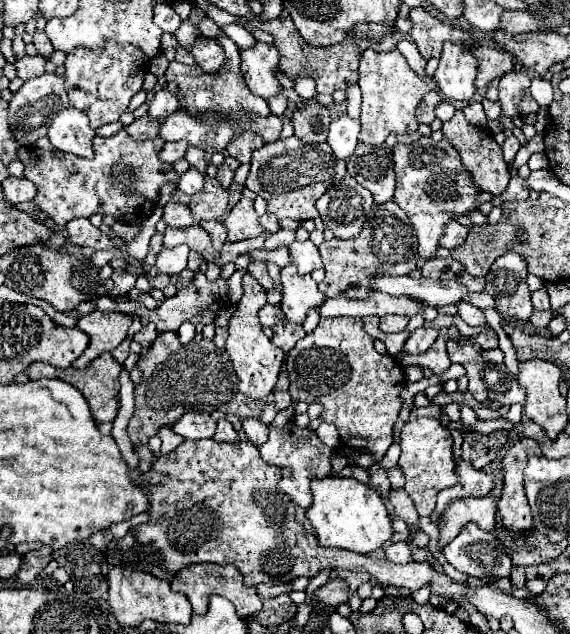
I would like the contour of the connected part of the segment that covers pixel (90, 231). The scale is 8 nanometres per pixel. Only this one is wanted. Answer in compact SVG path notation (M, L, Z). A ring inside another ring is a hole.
M76 218L68 222L66 230L68 230L68 238L78 246L90 246L94 250L104 250L112 246L112 242L96 226L92 226L88 218Z

